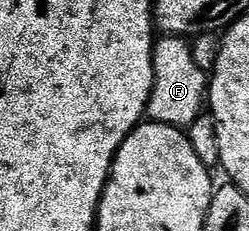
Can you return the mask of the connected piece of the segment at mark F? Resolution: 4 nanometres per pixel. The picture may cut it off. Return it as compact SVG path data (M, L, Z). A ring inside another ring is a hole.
M162 35L153 45L153 93L149 99L148 119L154 124L170 124L188 129L202 115L207 104L207 72L193 57L188 39Z

